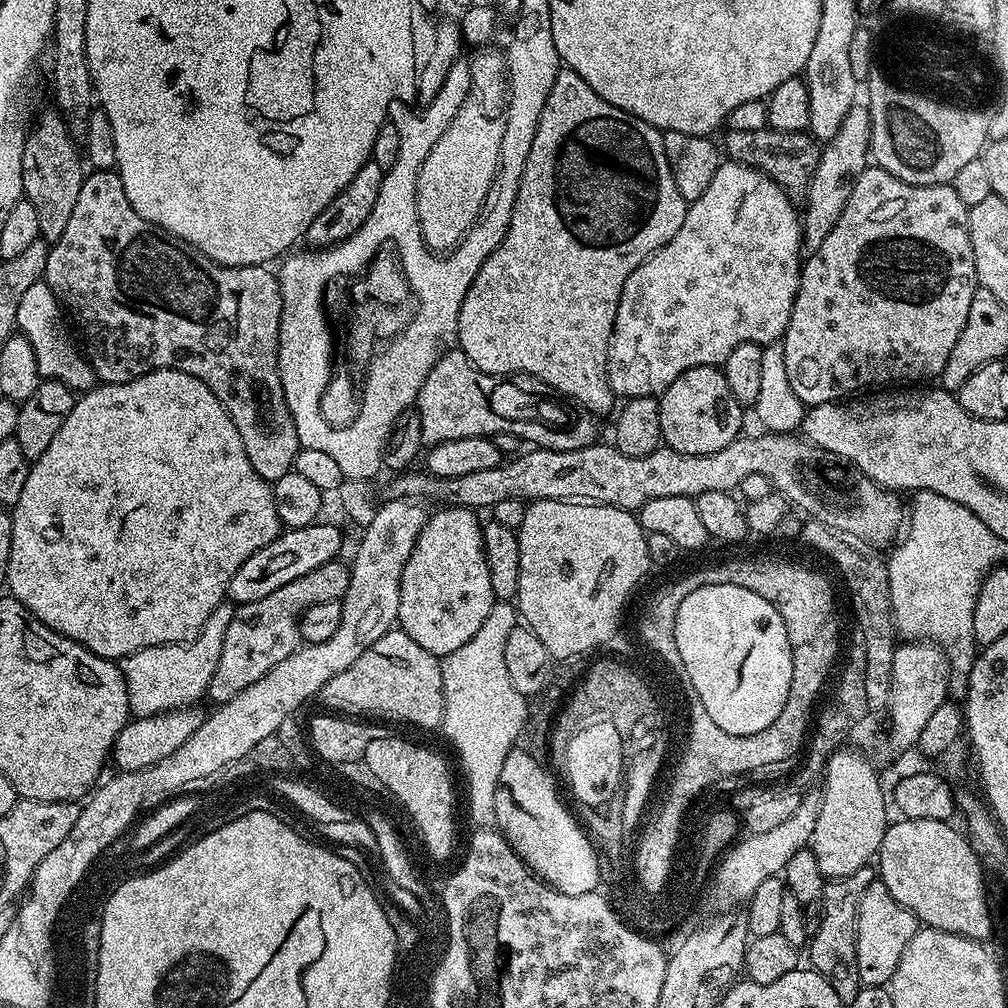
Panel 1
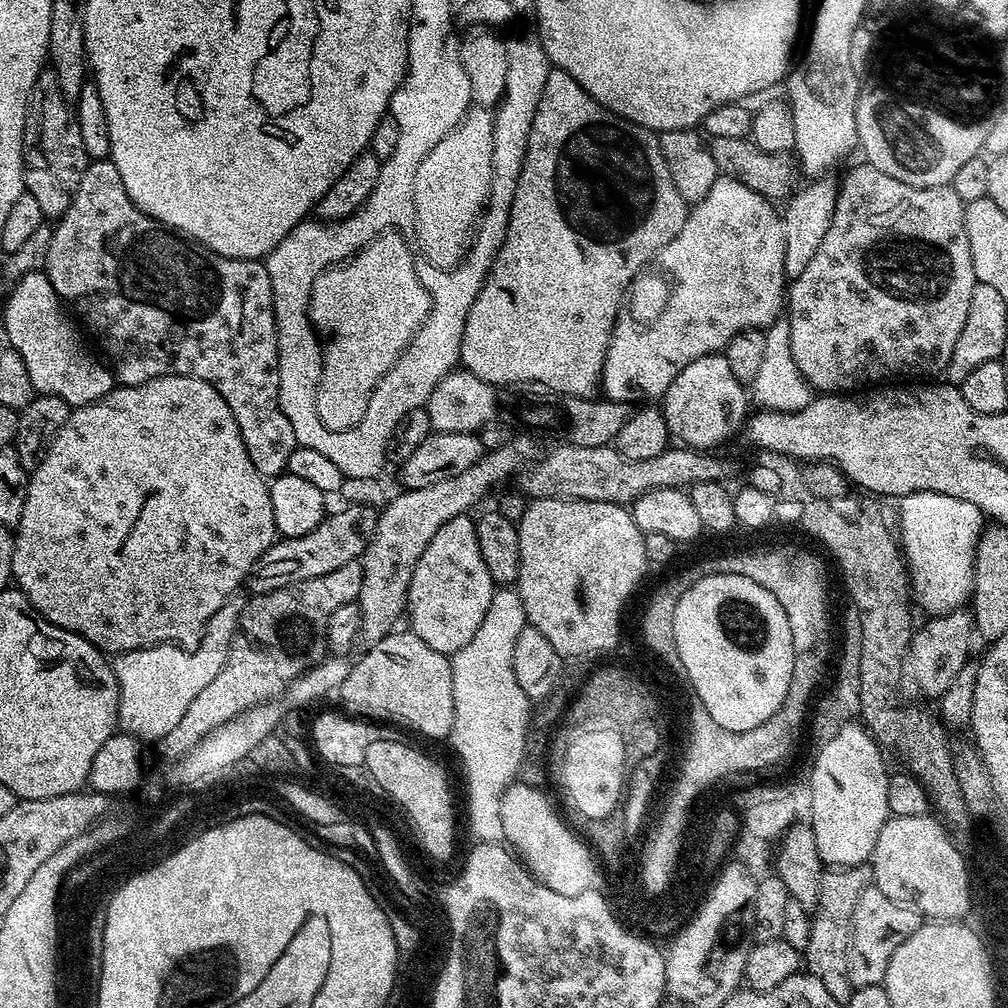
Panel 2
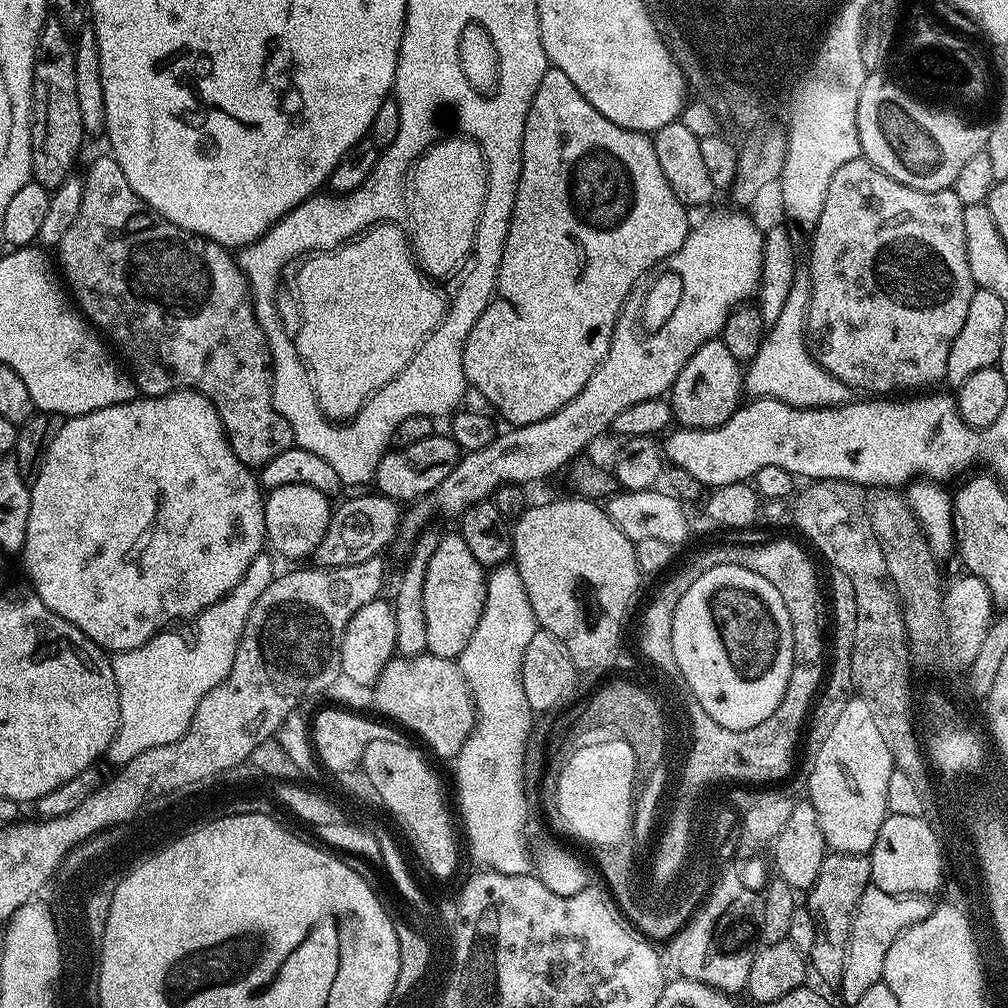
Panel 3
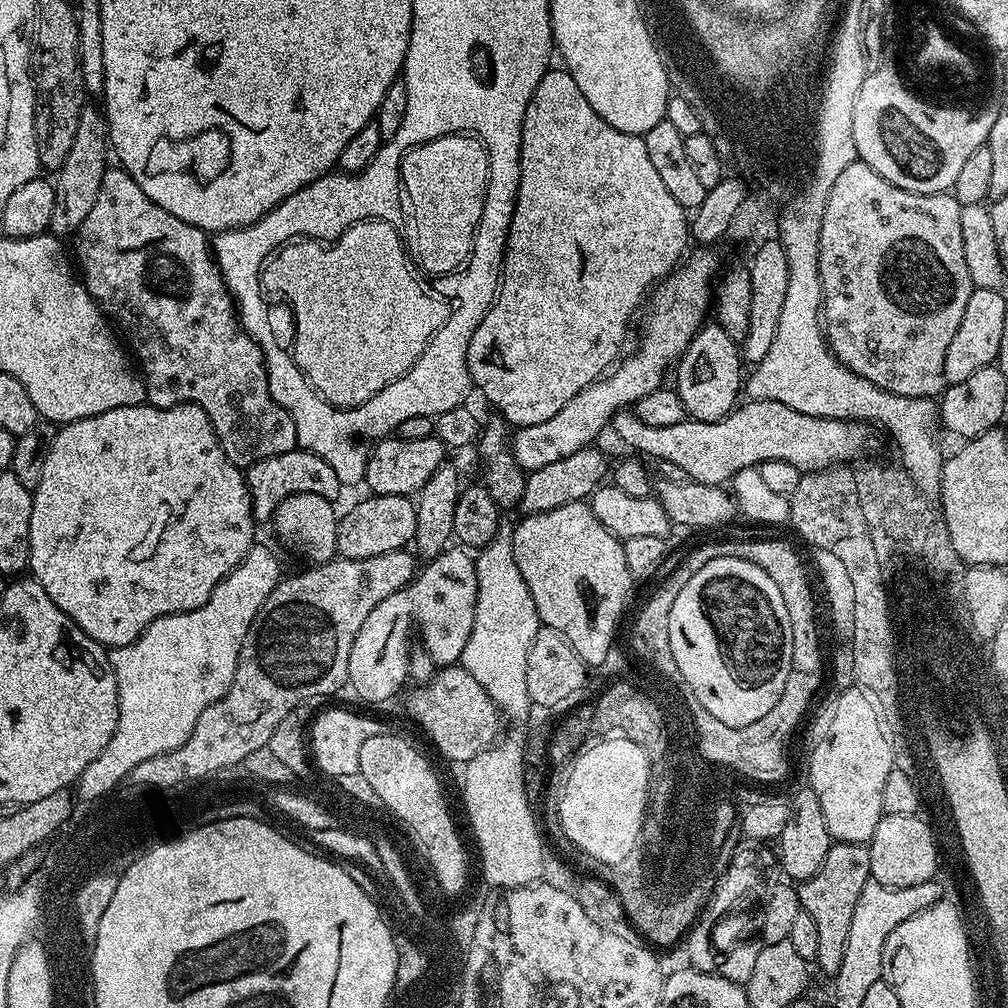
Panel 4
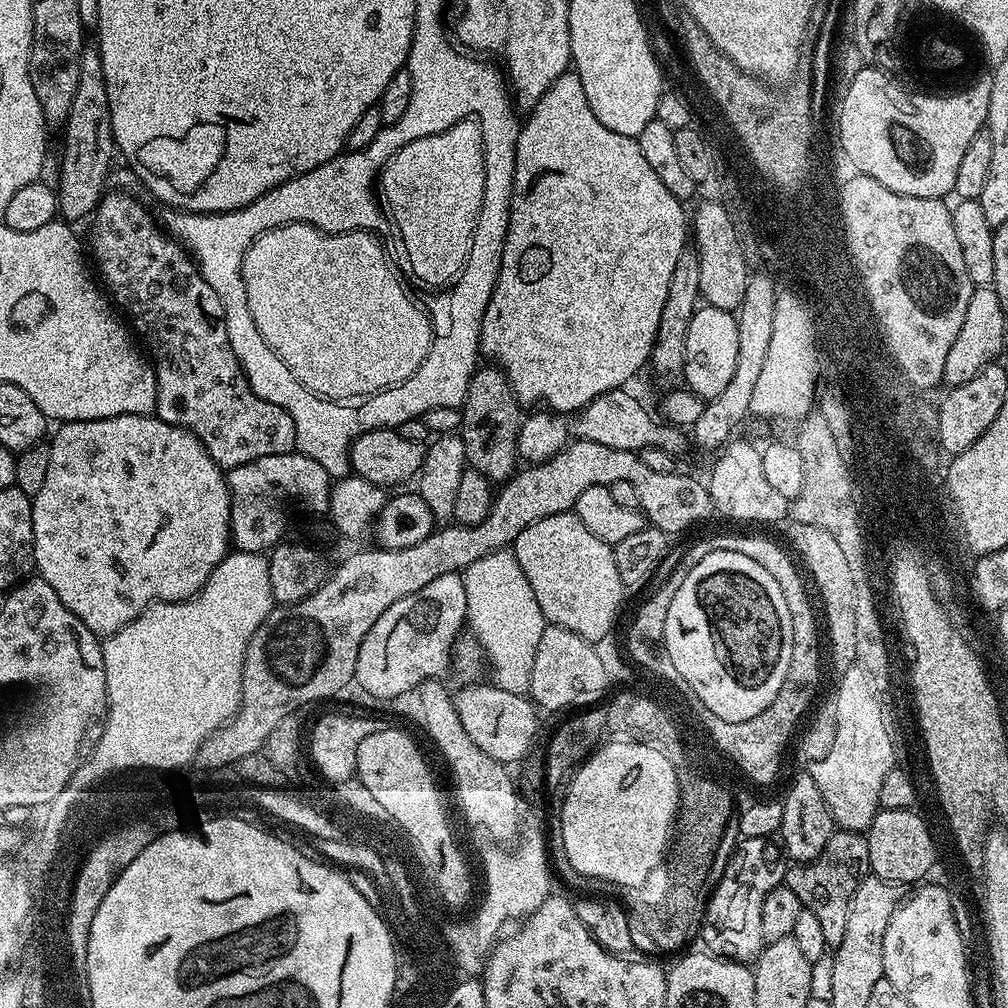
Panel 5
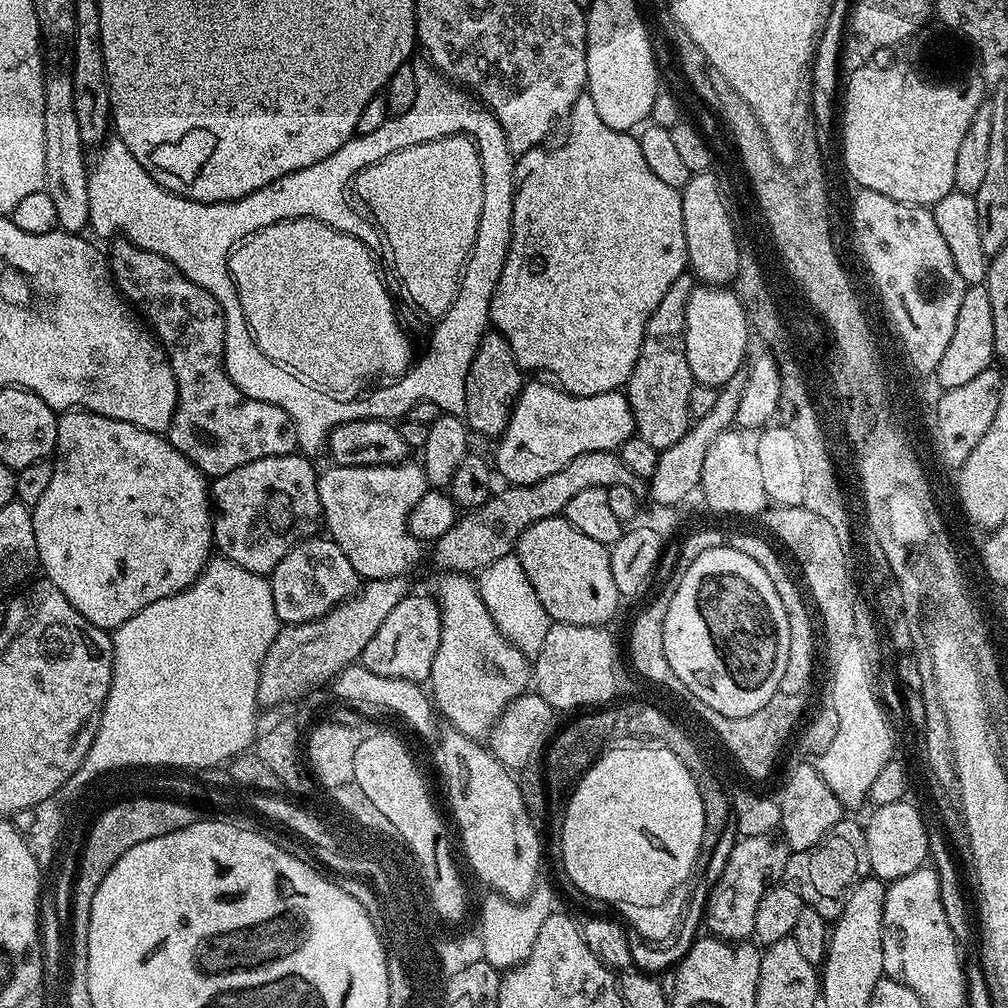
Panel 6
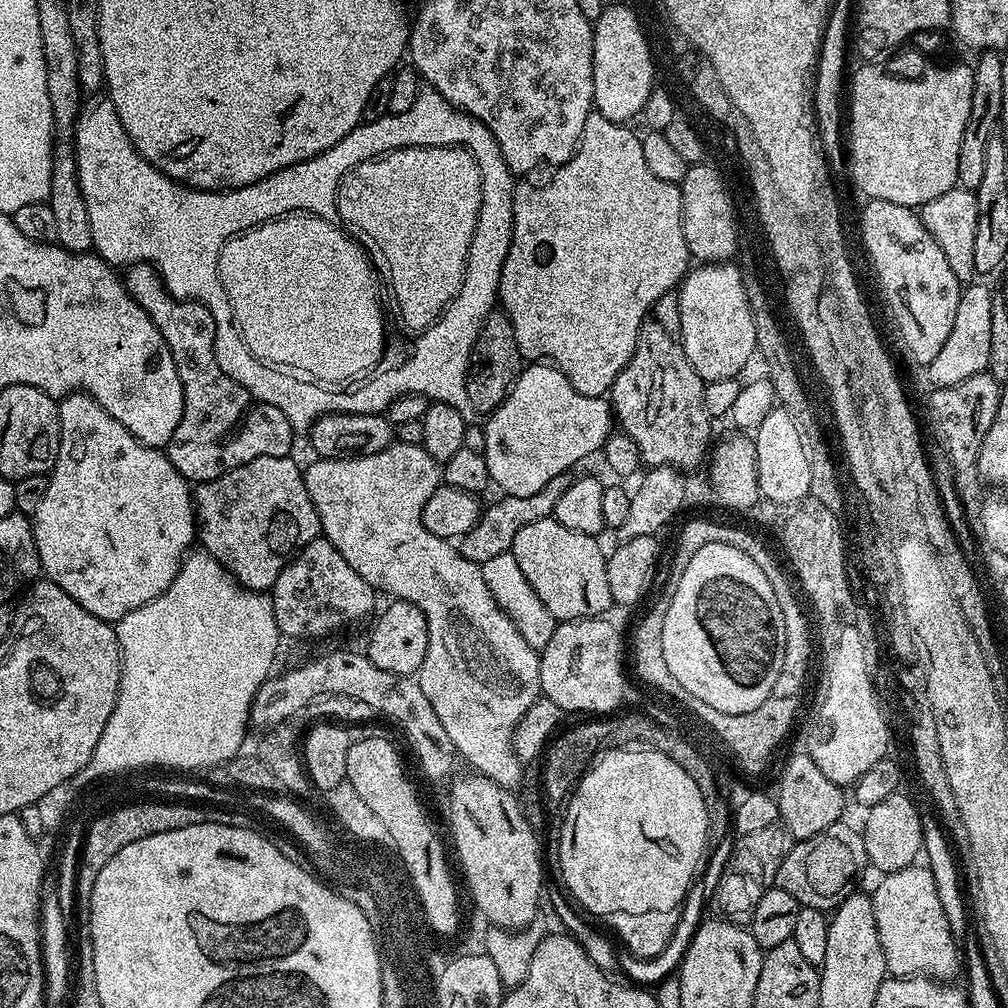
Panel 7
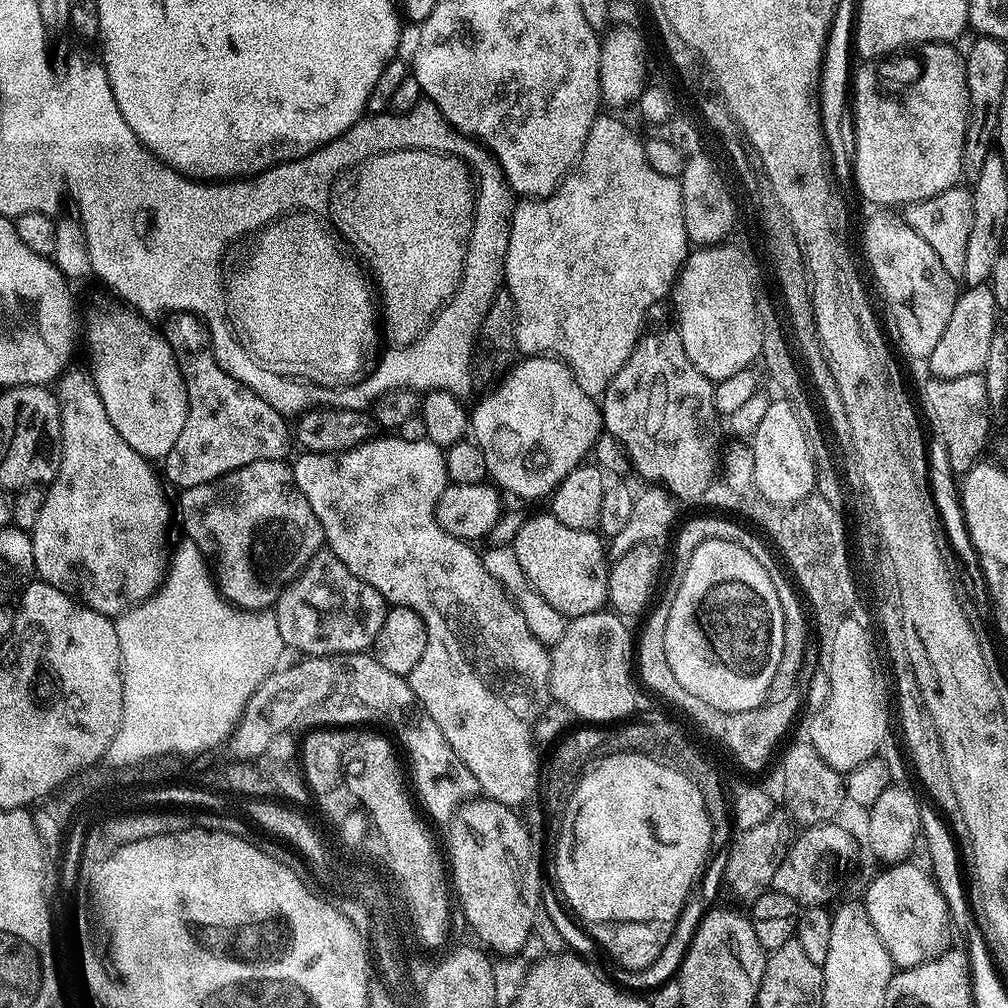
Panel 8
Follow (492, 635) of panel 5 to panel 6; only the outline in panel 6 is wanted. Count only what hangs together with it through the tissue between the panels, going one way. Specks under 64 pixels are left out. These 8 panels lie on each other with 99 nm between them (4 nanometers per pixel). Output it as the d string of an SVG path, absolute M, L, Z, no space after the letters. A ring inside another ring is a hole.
M514 554L498 558L498 562L490 562L490 566L481 568L478 573L478 587L494 626L498 626L500 633L524 656L535 658L542 650L546 630L550 630L554 621L546 614L546 606L538 602L538 594L534 594L534 586L530 586L530 578L526 578L522 562Z

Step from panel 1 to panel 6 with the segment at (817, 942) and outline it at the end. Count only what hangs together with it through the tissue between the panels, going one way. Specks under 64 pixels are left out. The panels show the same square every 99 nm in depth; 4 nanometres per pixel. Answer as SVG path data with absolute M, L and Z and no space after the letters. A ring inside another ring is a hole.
M841 818L824 835L822 842L818 842L810 850L802 850L801 852L789 851L788 861L784 867L782 877L783 883L800 895L806 908L818 910L818 914L822 914L822 918L829 922L835 922L840 917L842 910L846 906L846 902L850 898L850 894L854 890L854 886L858 886L858 882L869 879L872 870L870 866L870 854L866 850L864 824L861 821L848 819Z

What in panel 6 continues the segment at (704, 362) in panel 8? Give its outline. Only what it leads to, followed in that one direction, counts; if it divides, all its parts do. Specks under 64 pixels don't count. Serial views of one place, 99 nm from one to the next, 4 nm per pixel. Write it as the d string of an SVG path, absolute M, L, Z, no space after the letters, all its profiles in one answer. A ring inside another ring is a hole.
M724 286L697 287L686 306L686 362L690 362L693 381L721 386L733 378L745 367L748 334L748 313L735 291Z

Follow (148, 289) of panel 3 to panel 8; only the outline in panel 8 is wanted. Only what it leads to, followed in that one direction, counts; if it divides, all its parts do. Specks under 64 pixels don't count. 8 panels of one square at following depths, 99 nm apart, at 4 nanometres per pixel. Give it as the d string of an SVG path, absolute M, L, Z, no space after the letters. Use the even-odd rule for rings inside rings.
M181 312L167 324L168 345L178 362L178 370L182 370L182 382L186 382L188 413L178 442L163 458L163 479L167 483L169 480L176 490L183 490L209 484L242 466L250 466L250 462L284 460L288 447L294 444L289 421L270 402L258 398L254 390L218 366L203 320L191 312Z

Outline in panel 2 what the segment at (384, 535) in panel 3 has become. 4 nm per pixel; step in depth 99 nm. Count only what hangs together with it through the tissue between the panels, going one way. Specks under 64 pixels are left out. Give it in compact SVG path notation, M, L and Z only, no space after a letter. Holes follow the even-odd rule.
M352 504L341 512L325 515L324 520L301 537L277 539L254 562L248 572L246 588L252 596L265 596L282 586L290 586L294 582L306 582L306 578L318 578L321 574L330 574L330 570L338 570L342 566L359 561L364 549L376 529L375 511L363 508L360 504Z

